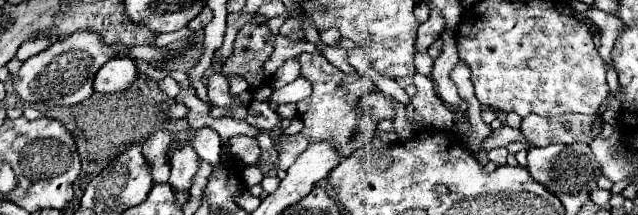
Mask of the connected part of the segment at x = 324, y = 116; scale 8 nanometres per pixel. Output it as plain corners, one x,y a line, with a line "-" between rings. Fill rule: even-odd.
302,53
300,65
302,65
302,75
314,85
314,93
296,105
298,117
304,123
300,133
306,135
310,143
330,141
332,147
336,147
342,157
348,157
354,149
358,149
358,145
366,143
366,141
352,141
352,137
362,129
362,115
354,107
364,95
376,89
372,79
364,75
346,75
344,71
328,63
328,59
320,53

